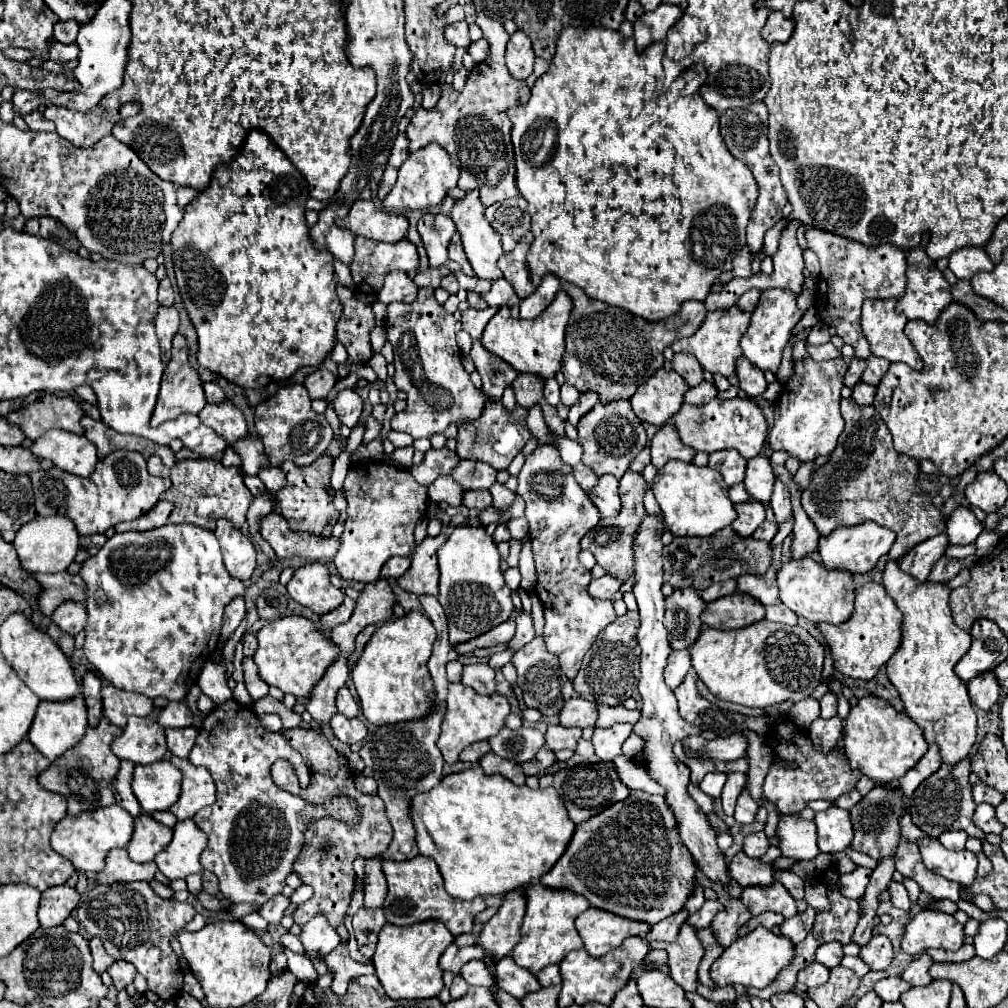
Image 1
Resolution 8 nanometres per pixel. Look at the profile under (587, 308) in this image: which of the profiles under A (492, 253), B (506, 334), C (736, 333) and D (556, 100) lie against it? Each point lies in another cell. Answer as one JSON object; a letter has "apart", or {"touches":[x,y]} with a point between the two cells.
{"A":"apart","B":{"touches":[566,324]},"C":{"touches":[690,335]},"D":{"touches":[626,309]}}

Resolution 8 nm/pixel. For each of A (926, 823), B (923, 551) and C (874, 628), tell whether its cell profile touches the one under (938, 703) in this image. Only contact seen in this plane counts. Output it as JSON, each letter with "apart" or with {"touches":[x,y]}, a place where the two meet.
{"A":{"touches":[955,763]},"B":{"touches":[909,575]},"C":{"touches":[901,624]}}

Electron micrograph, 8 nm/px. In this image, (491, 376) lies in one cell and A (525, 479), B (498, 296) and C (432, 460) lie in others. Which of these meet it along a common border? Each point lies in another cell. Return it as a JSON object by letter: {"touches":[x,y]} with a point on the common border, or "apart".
{"A":"apart","B":"apart","C":"apart"}

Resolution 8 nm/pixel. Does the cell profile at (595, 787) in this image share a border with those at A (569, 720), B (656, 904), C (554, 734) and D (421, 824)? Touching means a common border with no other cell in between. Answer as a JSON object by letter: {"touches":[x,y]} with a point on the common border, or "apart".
{"A":"apart","B":{"touches":[604,809]},"C":"apart","D":{"touches":[562,802]}}

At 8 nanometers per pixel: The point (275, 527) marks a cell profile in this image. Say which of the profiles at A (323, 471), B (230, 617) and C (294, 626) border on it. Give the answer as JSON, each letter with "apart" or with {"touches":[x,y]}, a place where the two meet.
{"A":{"touches":[292,529]},"B":"apart","C":"apart"}

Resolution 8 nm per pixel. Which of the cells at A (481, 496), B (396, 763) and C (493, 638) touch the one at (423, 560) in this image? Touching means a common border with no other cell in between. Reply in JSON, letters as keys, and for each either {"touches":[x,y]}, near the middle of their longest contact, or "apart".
{"A":"apart","B":{"touches":[428,594]},"C":"apart"}

